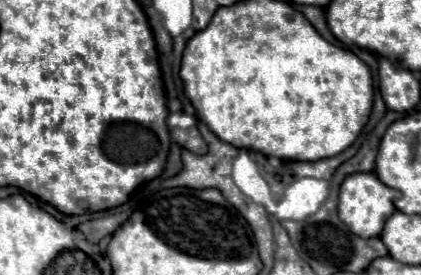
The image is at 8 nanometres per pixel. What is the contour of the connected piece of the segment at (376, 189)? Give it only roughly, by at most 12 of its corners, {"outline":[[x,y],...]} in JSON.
{"outline":[[374,172],[342,180],[338,216],[360,238],[380,236],[396,210]]}

